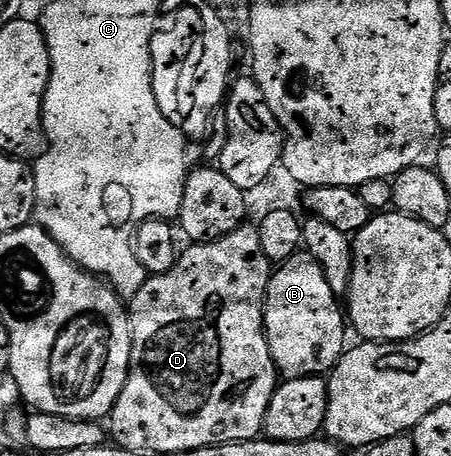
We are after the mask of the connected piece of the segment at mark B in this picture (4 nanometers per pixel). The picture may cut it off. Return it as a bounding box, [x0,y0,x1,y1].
[265,253,347,380]

